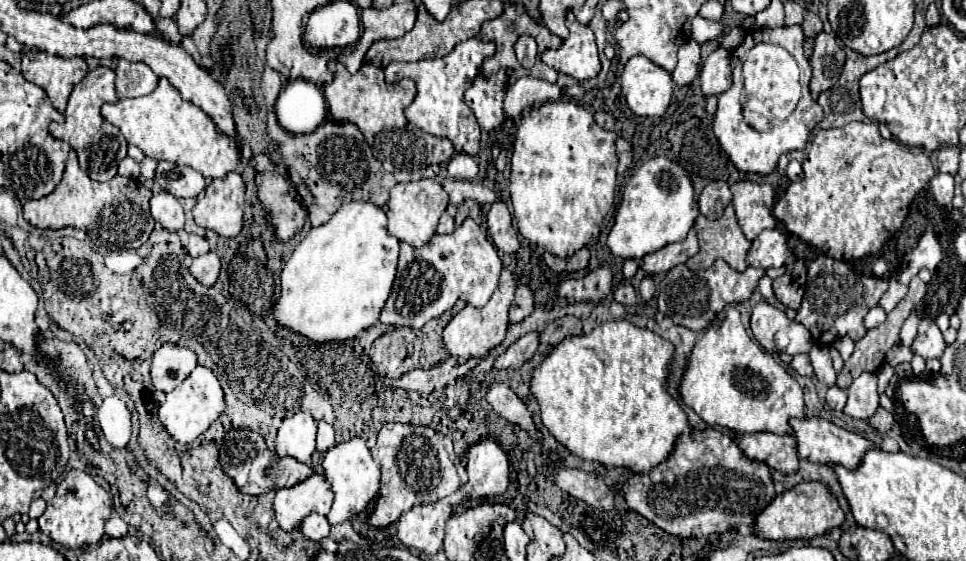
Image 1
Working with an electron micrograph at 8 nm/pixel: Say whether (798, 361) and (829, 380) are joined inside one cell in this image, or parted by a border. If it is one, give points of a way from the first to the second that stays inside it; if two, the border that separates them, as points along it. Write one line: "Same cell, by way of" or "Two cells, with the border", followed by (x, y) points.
Two cells, with the border (808, 353), (811, 359), (811, 364), (814, 368), (814, 375)

